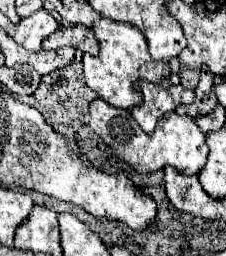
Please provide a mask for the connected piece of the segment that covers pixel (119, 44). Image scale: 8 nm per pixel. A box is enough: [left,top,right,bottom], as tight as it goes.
[82,19,179,109]

